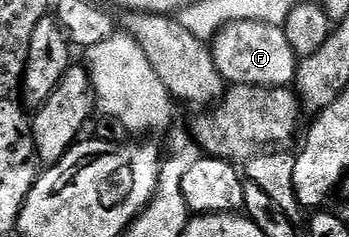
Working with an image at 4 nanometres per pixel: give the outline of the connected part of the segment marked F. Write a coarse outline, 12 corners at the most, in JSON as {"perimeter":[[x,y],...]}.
{"perimeter":[[232,22],[211,40],[235,86],[288,87],[298,57],[284,29]]}

